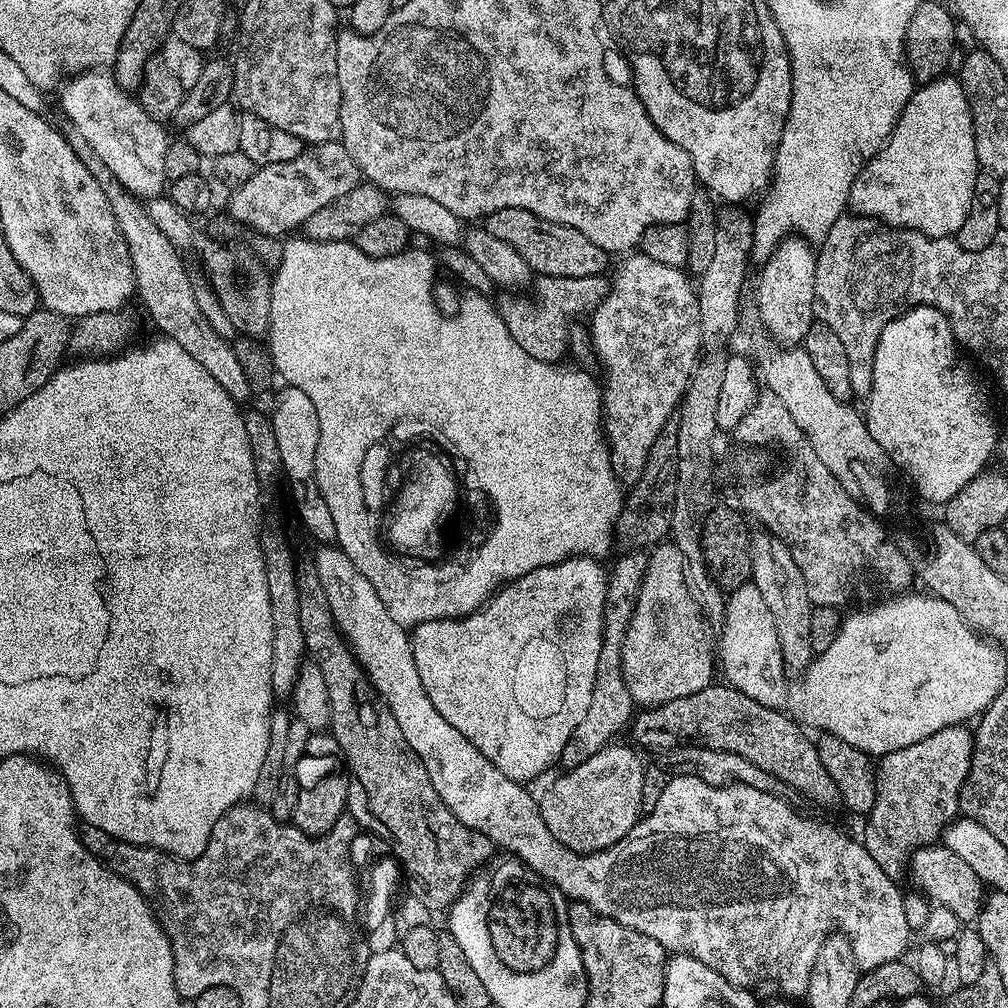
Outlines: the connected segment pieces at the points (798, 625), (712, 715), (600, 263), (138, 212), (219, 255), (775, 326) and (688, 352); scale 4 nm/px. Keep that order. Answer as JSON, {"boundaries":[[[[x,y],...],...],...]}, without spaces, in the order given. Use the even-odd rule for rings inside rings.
{"boundaries":[[[[758,530],[751,535],[751,583],[762,595],[768,609],[772,612],[774,624],[781,644],[781,653],[787,669],[805,671],[814,658],[812,652],[812,628],[814,626],[814,605],[806,591],[806,582],[802,577],[794,556],[778,537],[767,530]]],[[[713,682],[698,690],[698,694],[686,694],[686,698],[674,698],[674,702],[637,711],[630,731],[641,749],[675,750],[683,744],[697,744],[710,750],[738,754],[738,758],[746,758],[746,762],[758,766],[758,770],[766,770],[766,774],[773,776],[783,787],[785,784],[801,792],[806,799],[824,808],[837,807],[840,804],[838,786],[834,786],[830,774],[826,774],[813,737],[808,737],[809,733],[797,724],[784,710],[762,706],[762,702],[754,702],[754,698],[727,683]]],[[[517,208],[494,210],[494,214],[486,217],[486,227],[490,234],[494,234],[494,238],[502,238],[502,242],[506,242],[506,246],[514,246],[514,250],[518,250],[518,254],[522,254],[522,258],[526,258],[533,273],[541,276],[557,276],[558,278],[598,276],[605,271],[604,267],[610,260],[609,253],[604,252],[602,246],[594,246],[594,242],[590,242],[590,238],[586,238],[586,234],[578,234],[578,230],[574,230],[570,226],[540,220],[534,214],[530,214],[530,210],[518,210]]],[[[75,130],[69,131],[67,138],[80,161],[90,170],[90,174],[94,174],[96,181],[104,186],[104,193],[110,202],[110,210],[114,210],[114,218],[130,250],[130,262],[136,275],[135,295],[138,300],[140,296],[149,318],[164,331],[161,333],[167,339],[178,342],[178,346],[182,346],[182,350],[186,350],[186,354],[190,354],[190,358],[194,358],[194,362],[198,362],[198,366],[202,366],[202,370],[206,370],[206,374],[210,374],[210,378],[214,378],[214,382],[218,382],[218,386],[222,386],[226,394],[234,401],[242,402],[250,396],[246,374],[242,374],[242,365],[234,354],[232,344],[215,332],[214,327],[198,308],[194,281],[192,282],[188,277],[180,262],[181,253],[169,242],[166,234],[162,234],[162,230],[154,226],[145,205],[132,193],[126,191],[117,180],[112,179],[110,170],[96,157],[86,138]]],[[[204,240],[200,244],[200,260],[208,271],[207,283],[217,296],[226,318],[237,333],[248,338],[260,338],[269,331],[270,298],[272,297],[272,276],[269,269],[249,248],[227,248],[216,240]]],[[[792,234],[781,240],[774,249],[769,260],[763,261],[760,281],[756,284],[756,300],[760,306],[760,318],[769,337],[775,338],[781,345],[796,346],[803,341],[805,334],[811,330],[814,323],[814,270],[816,269],[816,252],[809,241],[799,235]]],[[[628,254],[621,260],[624,261],[617,266],[616,273],[611,273],[604,301],[591,313],[591,339],[594,341],[594,352],[596,348],[604,363],[602,427],[612,469],[621,485],[633,486],[646,466],[654,438],[658,438],[666,422],[677,411],[684,391],[692,383],[692,371],[696,369],[702,345],[697,285],[690,279],[689,273],[684,268],[654,262],[654,258],[646,258],[643,254]]]]}

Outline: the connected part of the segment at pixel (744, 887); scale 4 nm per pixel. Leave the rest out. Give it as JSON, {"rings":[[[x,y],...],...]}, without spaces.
{"rings":[[[320,546],[316,549],[318,550],[316,560],[314,559],[314,567],[318,574],[318,582],[322,582],[326,602],[330,602],[330,610],[336,627],[346,637],[346,643],[351,649],[352,655],[364,669],[368,683],[374,689],[375,695],[387,708],[394,718],[394,722],[398,722],[398,727],[402,729],[406,742],[410,742],[410,746],[418,754],[422,766],[426,766],[426,774],[430,774],[430,782],[434,786],[434,790],[438,790],[438,798],[442,798],[442,802],[446,802],[450,814],[454,814],[454,818],[458,818],[458,822],[486,834],[486,838],[490,838],[497,849],[505,848],[508,851],[505,853],[511,854],[520,863],[534,869],[543,880],[554,885],[569,901],[589,904],[594,911],[609,916],[614,922],[618,922],[622,926],[630,926],[630,930],[638,930],[642,934],[654,938],[664,948],[665,953],[693,956],[698,961],[704,962],[706,966],[716,970],[734,987],[747,988],[760,998],[764,998],[764,996],[772,998],[777,993],[784,998],[803,997],[808,988],[808,976],[812,972],[819,948],[830,930],[835,928],[847,936],[848,941],[852,943],[856,967],[863,971],[869,972],[874,970],[874,966],[894,962],[905,955],[903,952],[908,948],[910,930],[906,926],[906,913],[902,907],[904,892],[896,885],[899,883],[893,877],[887,876],[882,870],[882,866],[878,866],[878,862],[874,862],[874,858],[870,858],[870,854],[859,839],[851,840],[850,837],[843,836],[838,829],[831,828],[828,824],[819,824],[816,820],[807,820],[806,817],[799,816],[776,792],[754,790],[754,786],[745,784],[726,784],[719,788],[710,786],[706,781],[693,776],[673,775],[668,781],[665,792],[662,793],[658,806],[654,806],[652,812],[637,820],[635,826],[624,835],[624,839],[614,846],[610,846],[602,852],[587,854],[572,852],[566,846],[562,846],[556,841],[554,834],[550,834],[546,822],[542,822],[537,797],[535,795],[532,797],[524,789],[527,787],[521,781],[506,778],[506,774],[502,774],[502,770],[498,770],[498,766],[494,766],[466,737],[458,734],[458,730],[454,730],[454,726],[450,726],[450,722],[446,722],[446,718],[442,718],[442,714],[438,714],[438,710],[434,710],[434,702],[430,702],[430,698],[426,694],[426,686],[422,686],[422,678],[418,678],[418,666],[414,666],[414,650],[409,629],[405,625],[394,622],[394,618],[390,618],[390,610],[386,610],[382,598],[378,598],[378,590],[374,590],[374,586],[370,586],[370,578],[366,578],[366,574],[362,574],[362,570],[358,570],[358,566],[354,566],[354,562],[350,562],[350,558],[338,546]]]}

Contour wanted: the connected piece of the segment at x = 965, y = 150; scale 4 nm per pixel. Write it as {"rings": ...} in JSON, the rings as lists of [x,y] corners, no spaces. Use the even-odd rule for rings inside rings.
{"rings":[[[945,74],[921,83],[906,102],[902,114],[896,120],[896,128],[887,144],[865,163],[856,175],[848,195],[853,213],[871,216],[891,228],[909,228],[927,236],[955,237],[956,231],[966,222],[970,202],[974,198],[974,182],[978,165],[974,150],[974,130],[968,99],[963,86],[955,75]]]}

